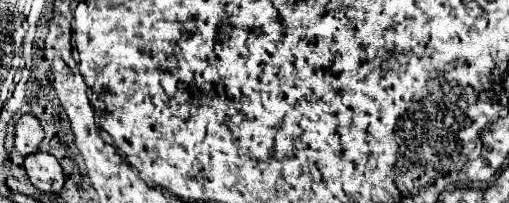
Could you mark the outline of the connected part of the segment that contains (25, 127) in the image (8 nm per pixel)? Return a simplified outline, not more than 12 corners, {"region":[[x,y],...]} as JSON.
{"region":[[34,115],[16,123],[16,149],[20,155],[38,151],[44,129]]}

